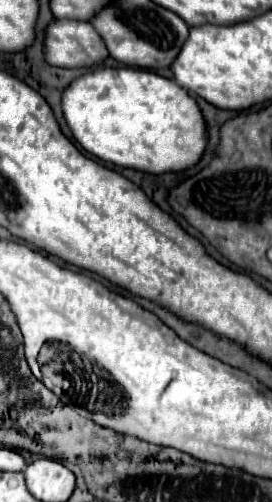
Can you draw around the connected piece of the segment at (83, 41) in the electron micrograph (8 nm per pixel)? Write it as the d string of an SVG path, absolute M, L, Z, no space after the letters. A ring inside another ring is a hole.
M61 19L49 27L45 59L49 65L81 69L103 63L109 57L105 41L91 23Z

